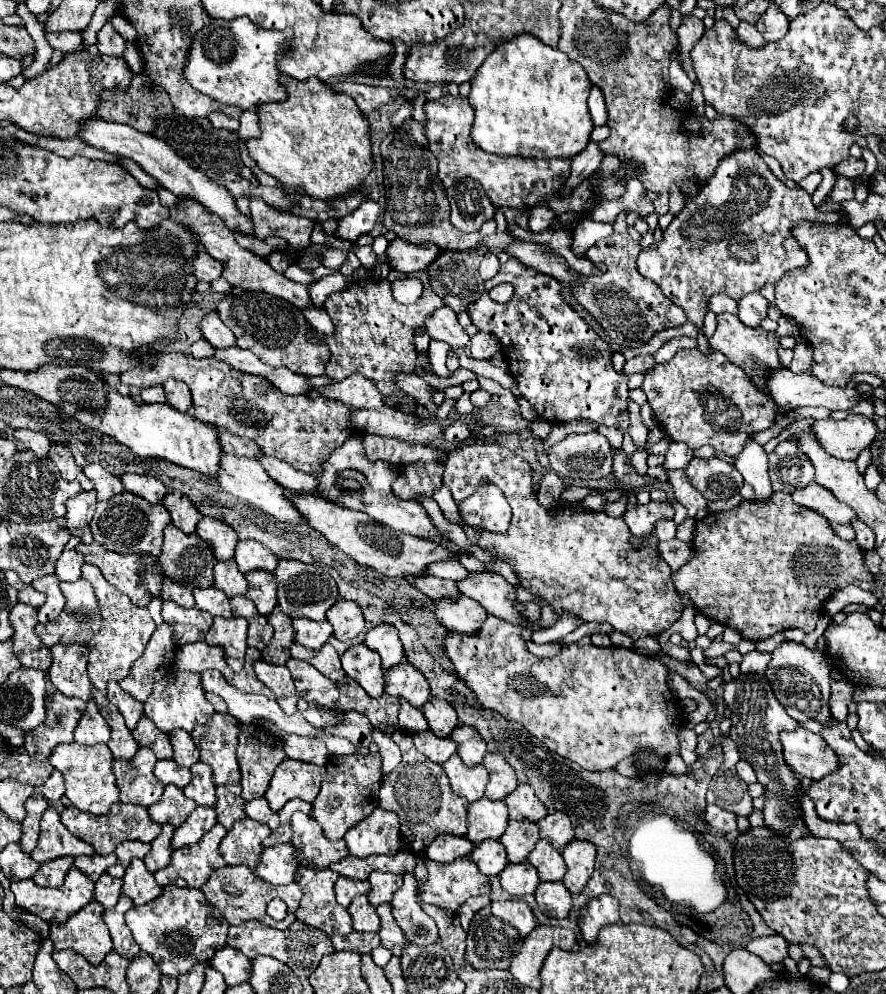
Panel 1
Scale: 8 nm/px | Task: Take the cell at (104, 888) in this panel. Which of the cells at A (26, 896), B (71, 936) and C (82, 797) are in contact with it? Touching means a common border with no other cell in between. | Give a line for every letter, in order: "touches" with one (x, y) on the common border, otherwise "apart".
A: touches (94, 890)
B: touches (99, 903)
C: apart

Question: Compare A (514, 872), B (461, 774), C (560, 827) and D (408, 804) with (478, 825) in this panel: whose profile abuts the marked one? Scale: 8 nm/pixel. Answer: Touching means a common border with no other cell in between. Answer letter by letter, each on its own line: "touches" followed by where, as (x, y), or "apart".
A: apart
B: touches (478, 800)
C: apart
D: touches (466, 818)

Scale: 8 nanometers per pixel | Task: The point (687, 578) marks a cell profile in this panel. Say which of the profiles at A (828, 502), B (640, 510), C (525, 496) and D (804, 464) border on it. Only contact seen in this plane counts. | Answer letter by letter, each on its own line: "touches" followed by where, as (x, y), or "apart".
A: touches (808, 508)
B: apart
C: touches (673, 584)
D: touches (782, 491)

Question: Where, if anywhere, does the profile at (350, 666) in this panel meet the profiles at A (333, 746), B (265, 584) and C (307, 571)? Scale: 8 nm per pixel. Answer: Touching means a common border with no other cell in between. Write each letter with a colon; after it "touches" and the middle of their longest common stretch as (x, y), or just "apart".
A: apart
B: apart
C: apart

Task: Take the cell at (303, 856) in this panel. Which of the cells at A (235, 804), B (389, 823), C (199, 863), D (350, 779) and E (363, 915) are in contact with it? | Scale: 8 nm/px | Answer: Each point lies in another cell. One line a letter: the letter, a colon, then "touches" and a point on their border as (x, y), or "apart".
A: apart
B: touches (345, 846)
C: apart
D: touches (322, 830)
E: apart

